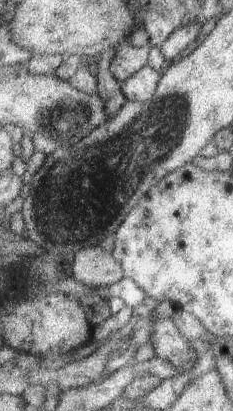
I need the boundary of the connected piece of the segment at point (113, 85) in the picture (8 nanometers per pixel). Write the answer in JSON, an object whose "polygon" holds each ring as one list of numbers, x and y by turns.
{"polygon":[[117,49,106,51,99,60,99,94,106,101,108,120,116,117,122,111,129,99,126,97,124,84,111,72,112,61,116,57]]}

